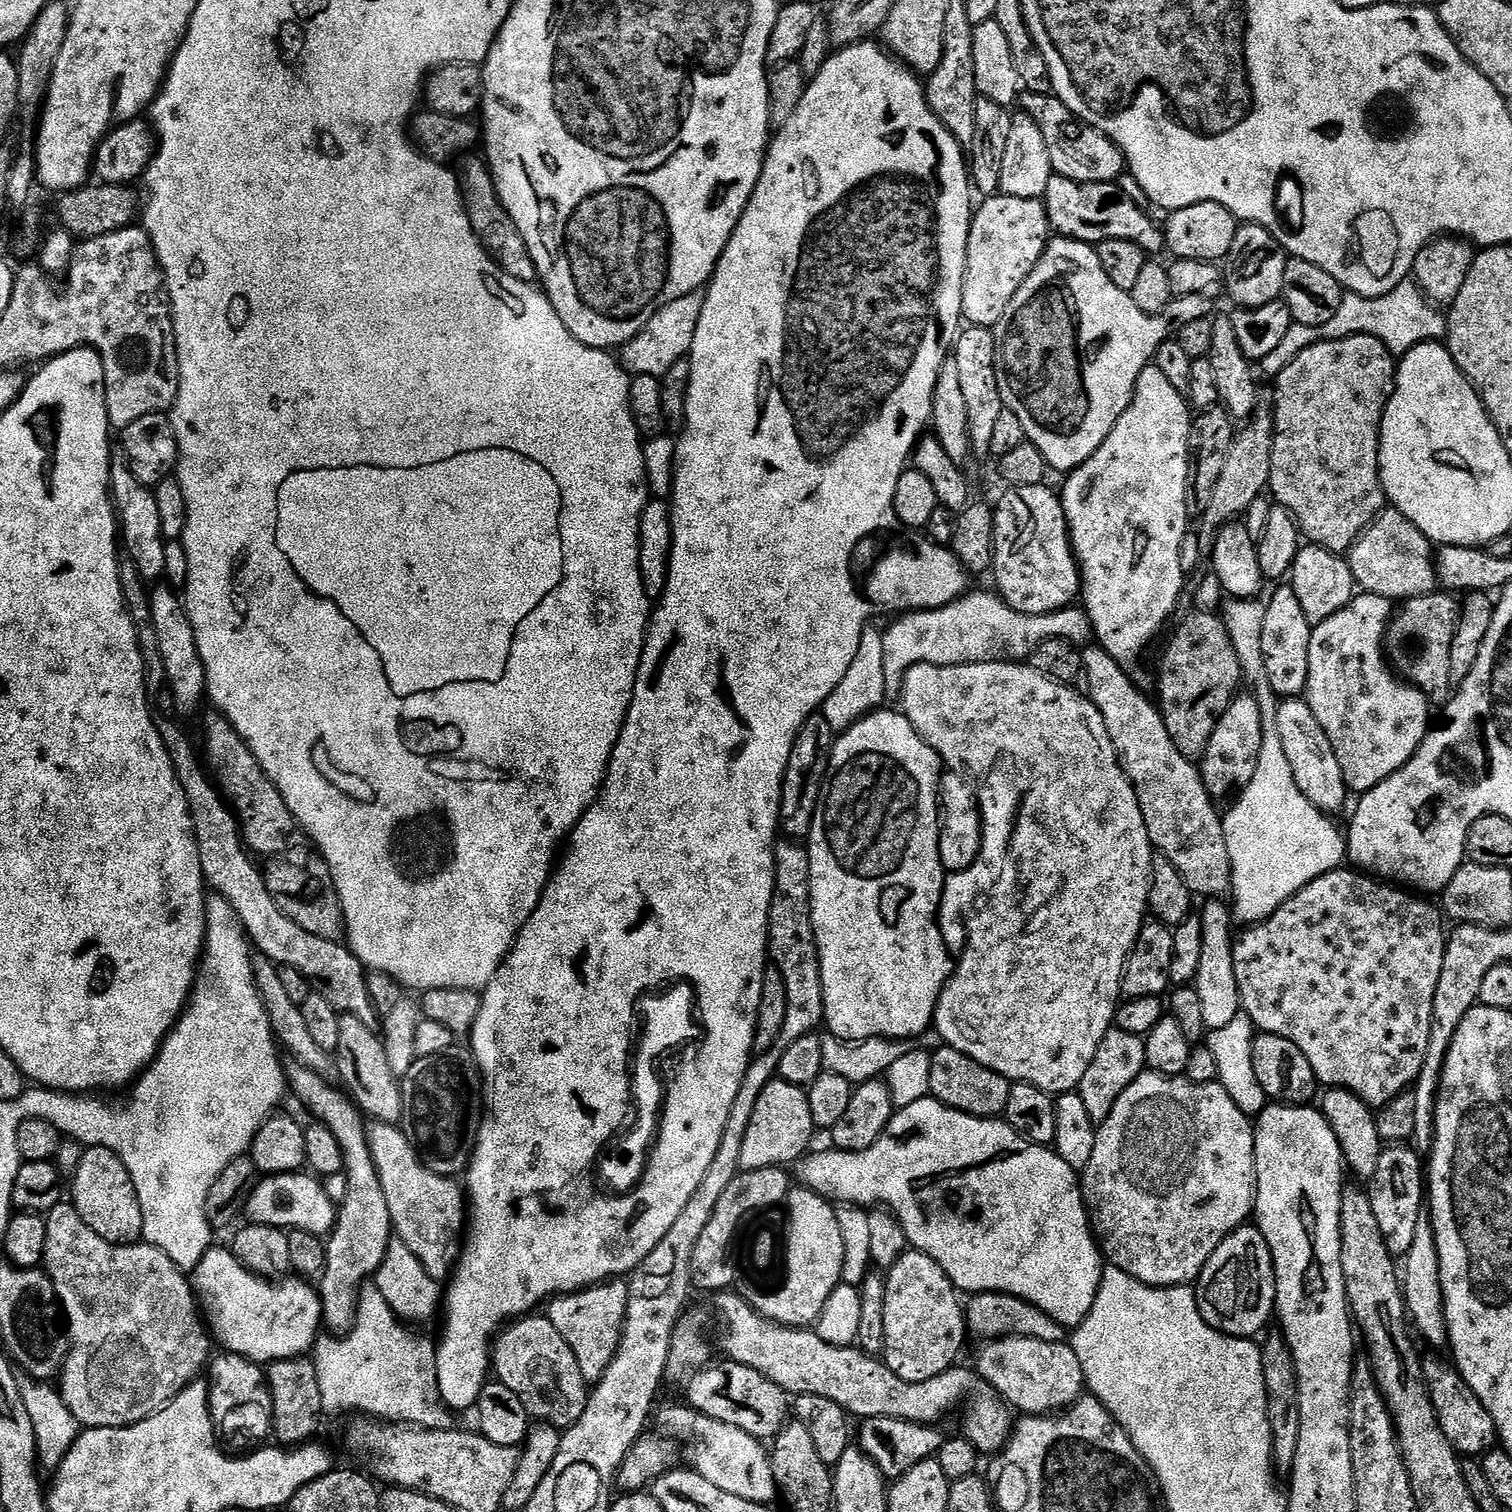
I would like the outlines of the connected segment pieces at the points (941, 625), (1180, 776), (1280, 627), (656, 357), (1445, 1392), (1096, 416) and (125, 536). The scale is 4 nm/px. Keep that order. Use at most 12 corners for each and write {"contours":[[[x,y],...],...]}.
{"contours":[[[972,590],[883,633],[887,691],[916,664],[1093,639],[1083,607],[1022,614]],[[1099,646],[1086,695],[1153,849],[1227,897],[1224,821],[1159,707]],[[1284,582],[1267,597],[1262,654],[1277,697],[1308,691],[1313,625]],[[696,291],[658,309],[620,350],[626,372],[664,376],[692,349]],[[1439,1355],[1423,1357],[1442,1434],[1464,1458],[1497,1447],[1490,1410]],[[1049,239],[994,325],[998,390],[1080,468],[1169,339]],[[123,451],[112,454],[110,499],[127,559],[145,582],[168,556],[153,489]]]}

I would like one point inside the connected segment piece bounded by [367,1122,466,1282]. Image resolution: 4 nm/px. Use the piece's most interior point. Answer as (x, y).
(428, 1212)

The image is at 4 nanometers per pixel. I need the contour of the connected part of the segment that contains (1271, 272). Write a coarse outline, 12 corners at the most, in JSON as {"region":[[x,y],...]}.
{"region":[[1241,223],[1222,261],[1236,308],[1284,295],[1284,247]]}

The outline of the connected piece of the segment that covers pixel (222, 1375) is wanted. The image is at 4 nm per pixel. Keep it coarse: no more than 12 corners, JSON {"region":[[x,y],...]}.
{"region":[[220,1354],[206,1372],[217,1437],[256,1444],[272,1430],[266,1372]]}

